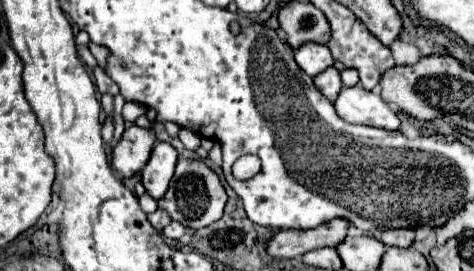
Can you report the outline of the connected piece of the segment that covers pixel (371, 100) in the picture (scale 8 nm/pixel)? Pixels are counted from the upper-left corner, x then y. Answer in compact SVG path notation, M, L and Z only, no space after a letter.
M362 86L342 88L334 108L340 118L350 124L378 126L386 130L400 130L398 114L376 94L364 90Z

